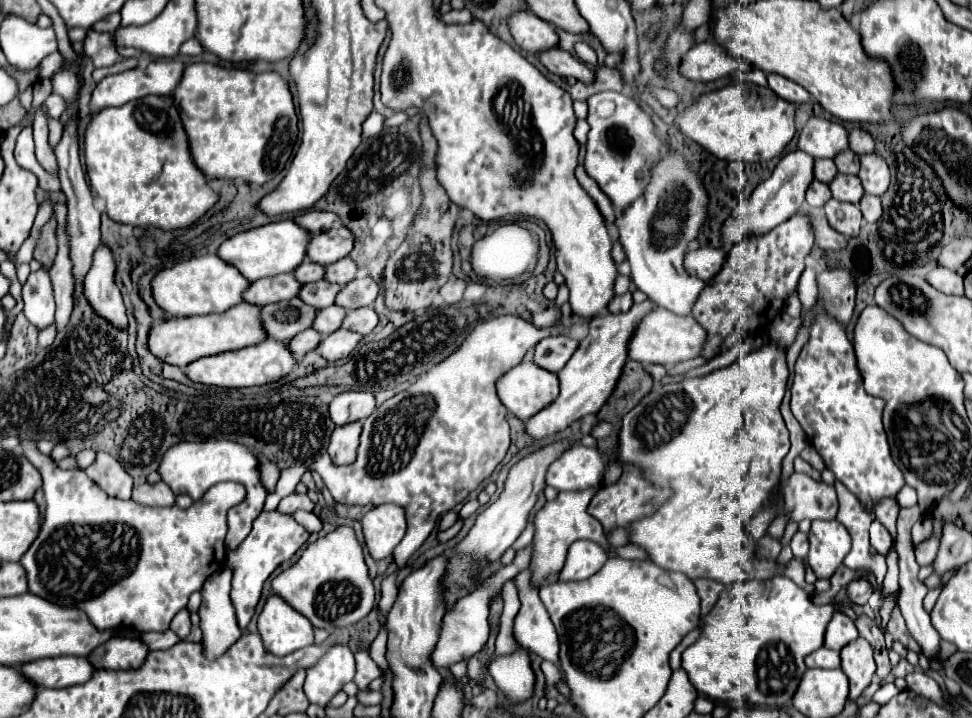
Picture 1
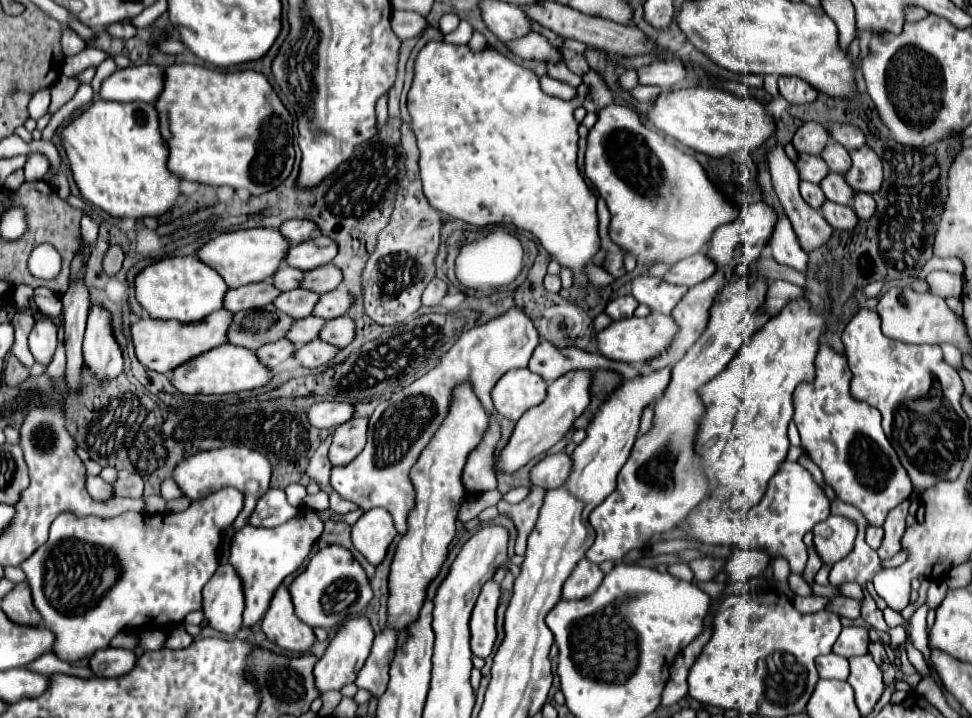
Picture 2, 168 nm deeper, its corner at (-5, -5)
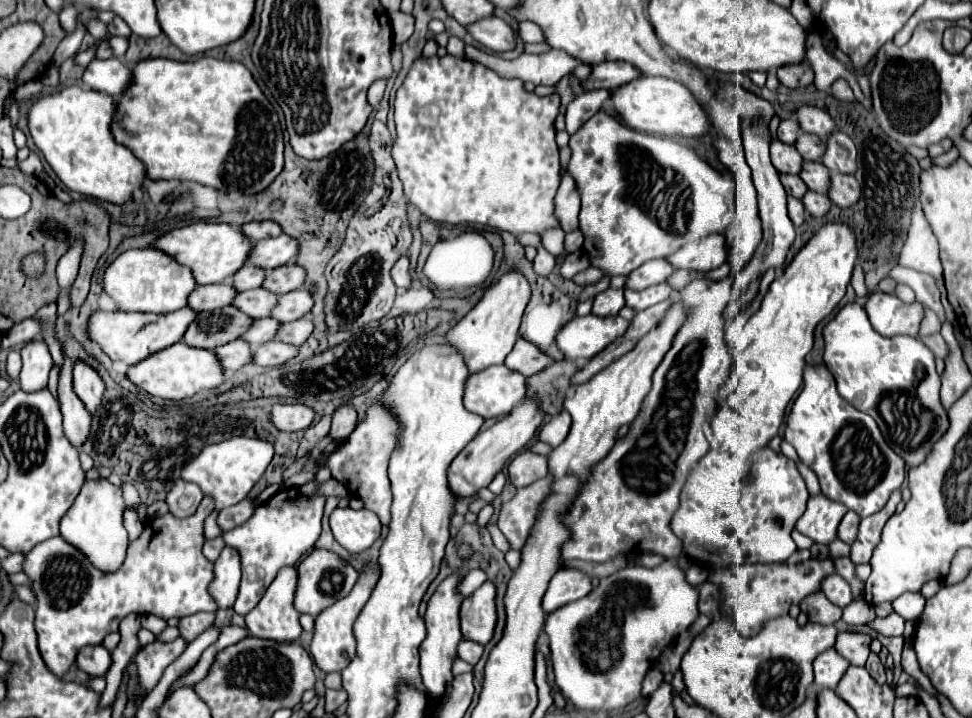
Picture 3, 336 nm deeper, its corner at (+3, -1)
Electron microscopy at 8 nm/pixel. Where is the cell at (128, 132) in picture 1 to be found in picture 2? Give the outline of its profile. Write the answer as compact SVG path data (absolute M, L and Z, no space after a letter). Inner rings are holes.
M95 101L89 105L87 111L77 115L65 129L63 129L63 147L67 151L69 167L77 181L81 195L93 203L95 207L103 209L111 217L129 217L129 219L143 219L143 217L161 217L163 213L171 211L181 197L181 177L169 173L167 159L169 159L169 143L161 135L159 129L159 113L151 103L115 103L115 101Z

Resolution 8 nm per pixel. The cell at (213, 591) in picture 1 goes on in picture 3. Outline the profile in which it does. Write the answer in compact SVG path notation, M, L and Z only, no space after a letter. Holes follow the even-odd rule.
M225 547L221 551L221 557L215 561L215 579L209 585L209 593L221 609L233 605L239 591L239 581L241 581L239 551L233 547Z

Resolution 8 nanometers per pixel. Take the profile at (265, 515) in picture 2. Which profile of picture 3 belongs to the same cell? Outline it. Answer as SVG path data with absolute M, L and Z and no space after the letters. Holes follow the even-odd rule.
M245 499L233 507L221 509L217 515L217 525L221 527L221 533L241 525L243 521L247 521L251 515L255 513L255 501L253 499Z

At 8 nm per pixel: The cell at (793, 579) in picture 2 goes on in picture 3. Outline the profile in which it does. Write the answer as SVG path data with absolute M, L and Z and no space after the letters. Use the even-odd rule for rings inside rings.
M815 593L813 597L807 597L799 607L803 613L807 613L811 623L833 625L835 621L841 619L841 609L833 605L823 593Z

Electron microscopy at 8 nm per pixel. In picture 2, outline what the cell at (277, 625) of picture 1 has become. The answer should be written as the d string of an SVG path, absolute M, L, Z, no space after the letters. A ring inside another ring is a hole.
M279 587L271 599L261 629L271 643L291 653L307 653L315 643L315 633L295 613L287 587Z

